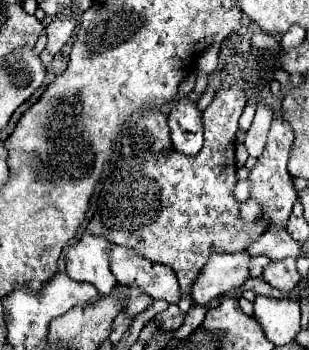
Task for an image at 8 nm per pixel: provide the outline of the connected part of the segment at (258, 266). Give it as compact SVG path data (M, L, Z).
M258 256L258 258L252 258L250 260L250 266L248 266L248 270L250 270L250 276L252 278L258 278L258 276L262 276L262 270L264 270L264 266L268 266L270 264L270 260L268 258L262 258L262 256Z

